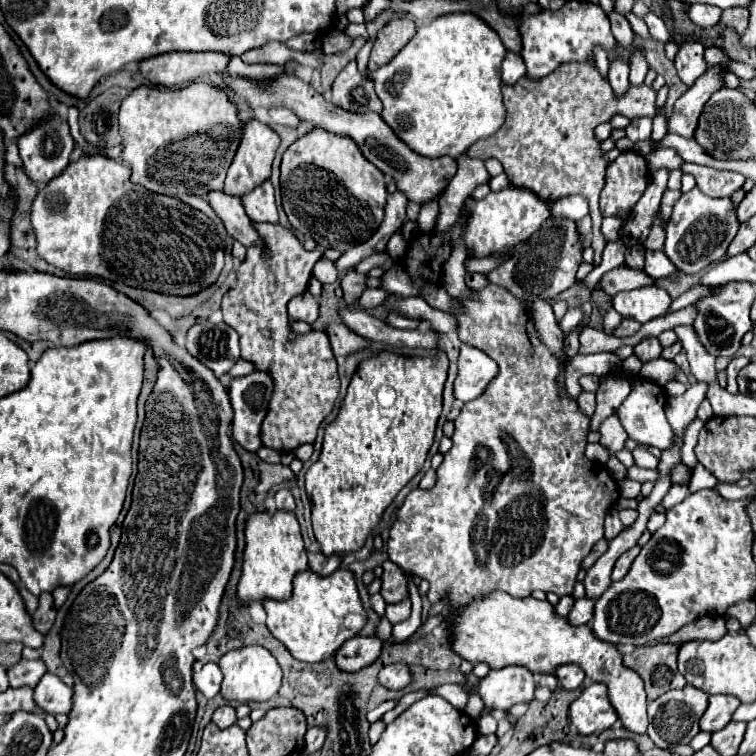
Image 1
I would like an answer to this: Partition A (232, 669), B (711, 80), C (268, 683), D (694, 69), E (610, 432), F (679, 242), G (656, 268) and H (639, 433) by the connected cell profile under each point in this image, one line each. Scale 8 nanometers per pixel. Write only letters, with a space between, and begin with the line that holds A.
A C
B
D
E
F
G
H

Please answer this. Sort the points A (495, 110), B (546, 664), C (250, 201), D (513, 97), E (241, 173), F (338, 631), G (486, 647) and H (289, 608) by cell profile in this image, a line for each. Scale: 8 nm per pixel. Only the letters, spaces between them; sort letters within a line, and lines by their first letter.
A
B G
C
D
E
F H

